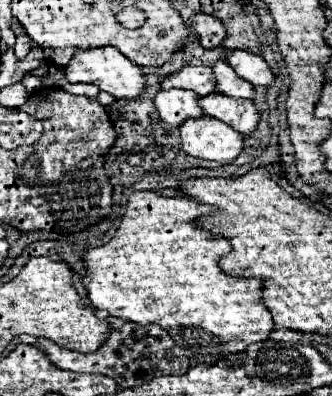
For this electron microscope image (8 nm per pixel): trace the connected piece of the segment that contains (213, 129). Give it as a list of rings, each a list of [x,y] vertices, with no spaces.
[[[211,116],[187,118],[179,128],[181,148],[189,156],[217,160],[221,164],[231,162],[243,150],[243,136],[229,124]]]

